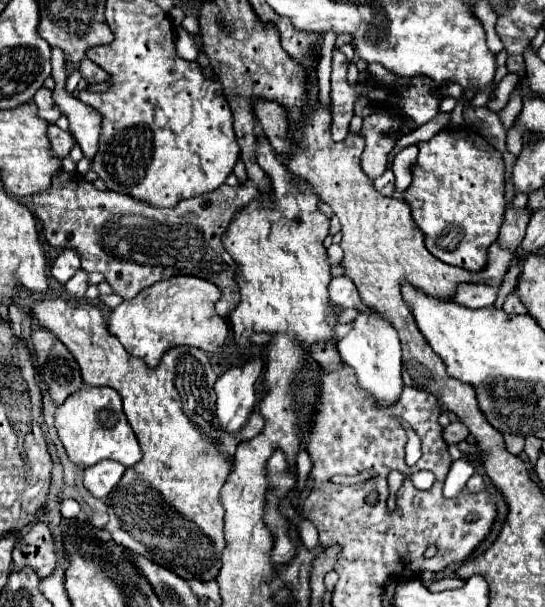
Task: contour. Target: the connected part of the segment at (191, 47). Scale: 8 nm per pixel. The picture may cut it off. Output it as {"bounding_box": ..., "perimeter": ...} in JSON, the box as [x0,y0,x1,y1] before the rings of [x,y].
{"bounding_box":[175,27,199,61],"perimeter":[[[183,27],[175,29],[175,47],[177,47],[177,55],[187,61],[195,61],[199,55],[197,41]]]}

